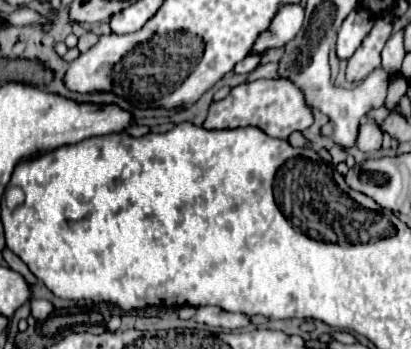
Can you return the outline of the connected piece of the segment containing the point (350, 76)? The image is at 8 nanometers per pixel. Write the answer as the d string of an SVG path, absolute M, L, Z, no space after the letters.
M379 17L371 29L371 33L363 39L363 43L359 45L359 49L353 53L353 57L349 59L347 65L347 81L351 83L359 83L363 81L373 69L377 69L381 65L381 49L385 45L385 41L391 35L391 27L393 21L391 17Z

